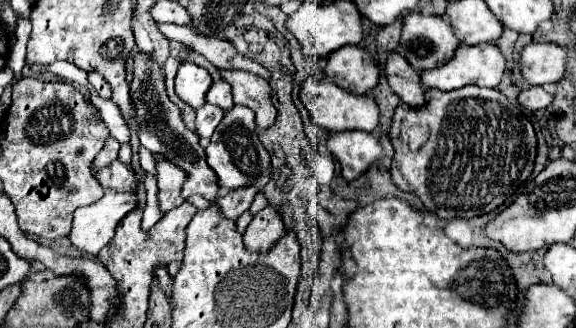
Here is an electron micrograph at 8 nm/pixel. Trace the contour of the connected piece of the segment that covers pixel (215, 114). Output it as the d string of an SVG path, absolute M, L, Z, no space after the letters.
M206 103L202 109L196 111L196 133L200 137L208 137L210 139L214 129L216 129L216 125L222 121L222 117L224 117L224 111L220 107Z

